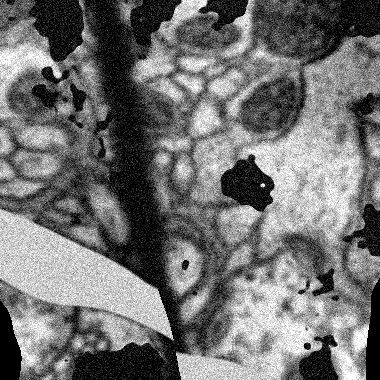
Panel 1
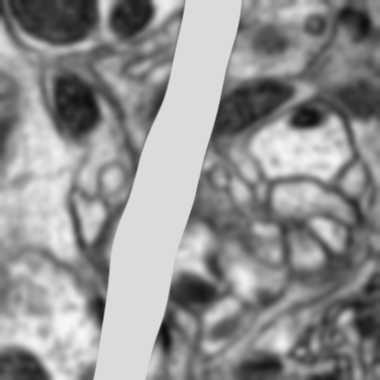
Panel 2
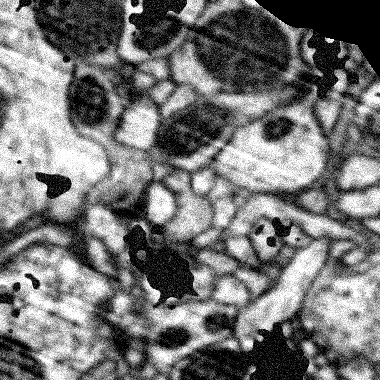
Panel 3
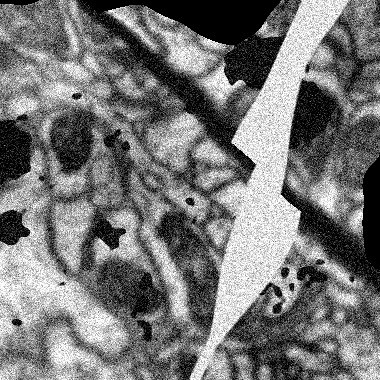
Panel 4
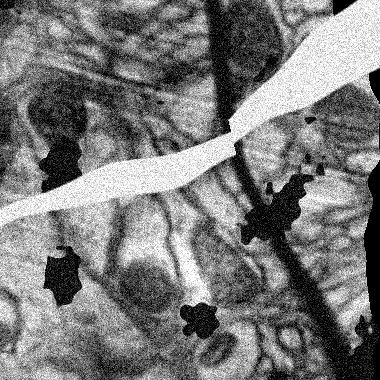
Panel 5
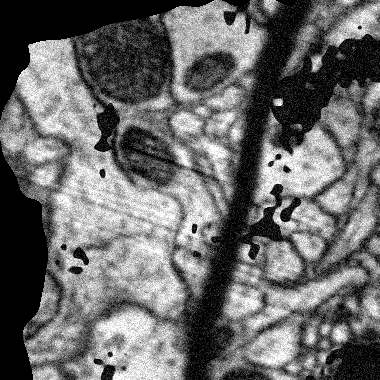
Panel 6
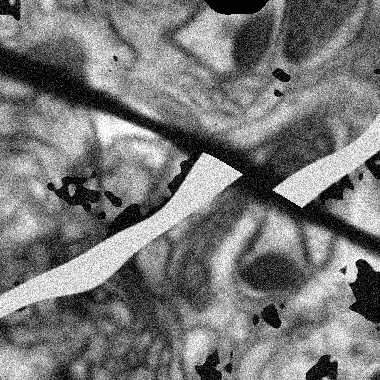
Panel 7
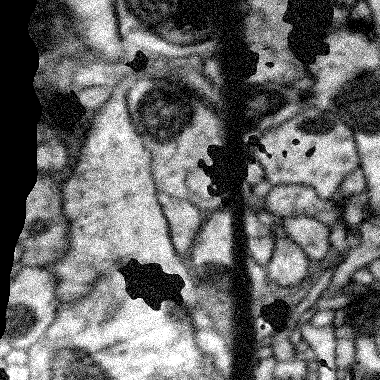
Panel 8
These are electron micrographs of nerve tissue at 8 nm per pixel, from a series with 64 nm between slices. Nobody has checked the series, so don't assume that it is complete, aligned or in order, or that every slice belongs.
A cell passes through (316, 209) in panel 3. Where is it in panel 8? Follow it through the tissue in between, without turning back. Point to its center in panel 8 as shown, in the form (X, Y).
(355, 183)

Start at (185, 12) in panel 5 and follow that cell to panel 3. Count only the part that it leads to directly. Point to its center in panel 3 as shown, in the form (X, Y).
(160, 68)

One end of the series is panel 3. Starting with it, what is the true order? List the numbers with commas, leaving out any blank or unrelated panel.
3, 1, 6, 2, 8, 7, 4, 5

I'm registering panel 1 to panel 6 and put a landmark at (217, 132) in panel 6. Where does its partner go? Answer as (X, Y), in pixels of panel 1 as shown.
(188, 88)

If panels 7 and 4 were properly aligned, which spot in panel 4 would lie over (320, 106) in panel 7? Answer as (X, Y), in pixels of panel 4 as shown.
(52, 95)

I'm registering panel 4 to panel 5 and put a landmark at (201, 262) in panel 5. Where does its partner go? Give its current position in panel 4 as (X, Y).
(174, 256)

